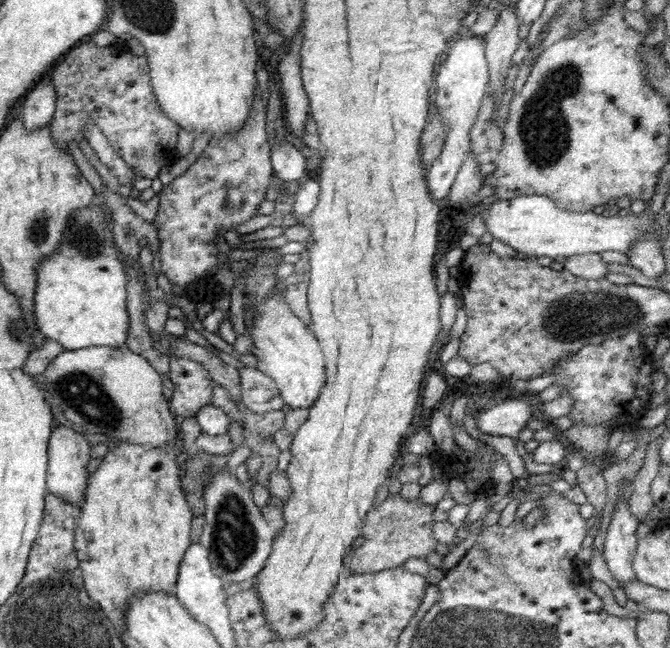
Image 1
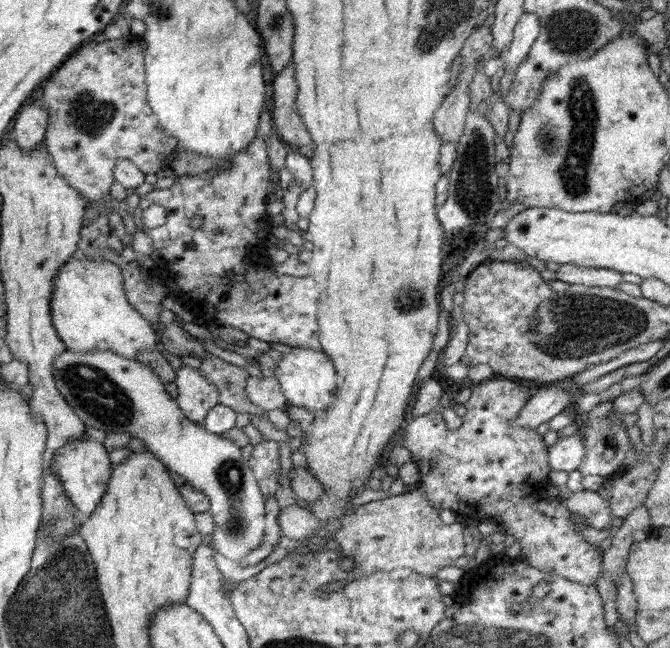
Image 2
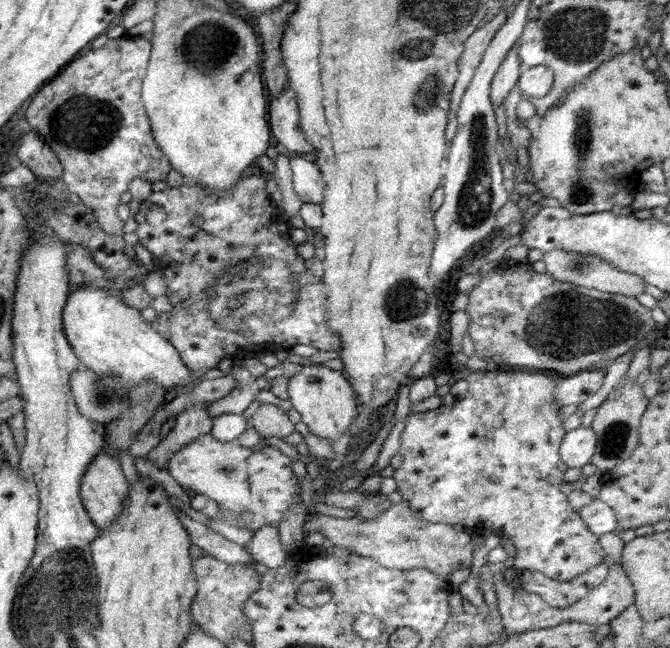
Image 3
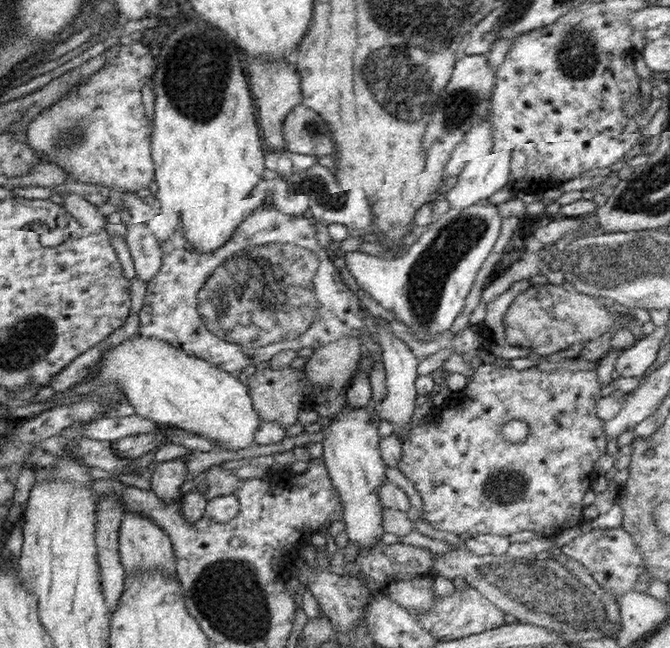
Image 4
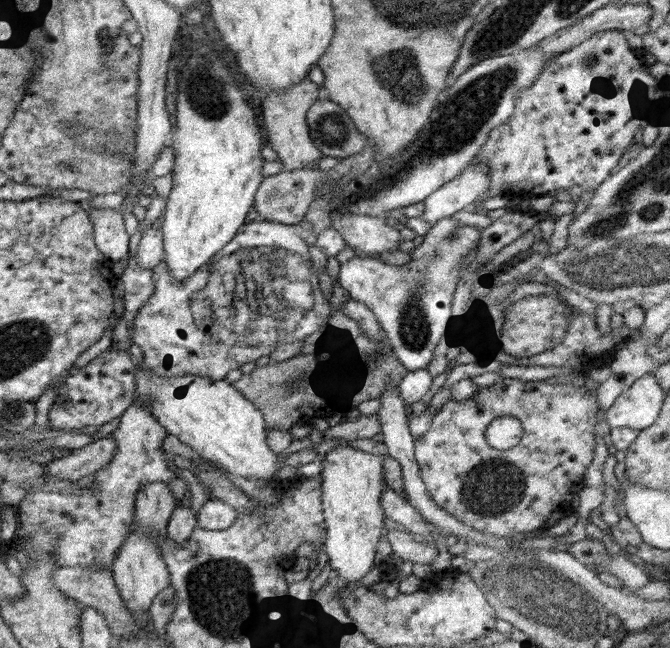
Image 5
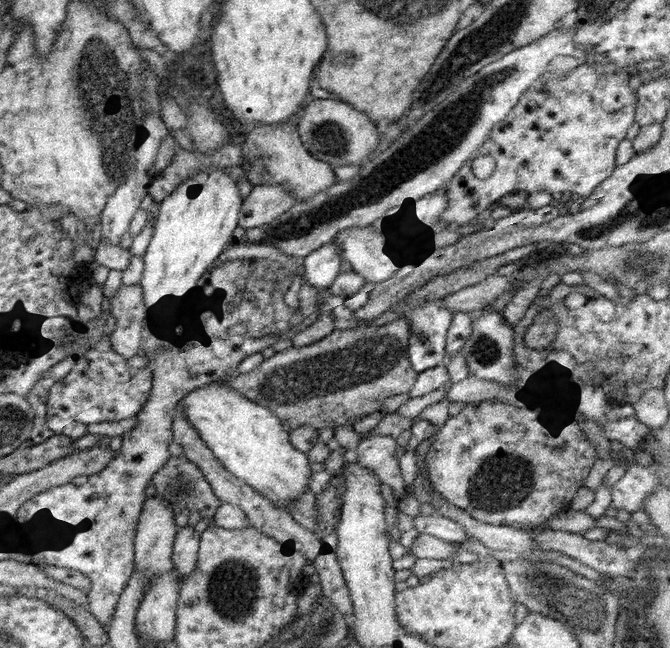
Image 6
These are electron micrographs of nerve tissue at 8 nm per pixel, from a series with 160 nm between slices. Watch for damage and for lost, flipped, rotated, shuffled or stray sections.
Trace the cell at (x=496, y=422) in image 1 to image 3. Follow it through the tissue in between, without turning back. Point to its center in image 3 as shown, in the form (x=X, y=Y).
(x=574, y=390)

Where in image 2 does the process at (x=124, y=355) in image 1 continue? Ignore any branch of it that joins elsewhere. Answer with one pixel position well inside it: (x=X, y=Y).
(x=115, y=394)

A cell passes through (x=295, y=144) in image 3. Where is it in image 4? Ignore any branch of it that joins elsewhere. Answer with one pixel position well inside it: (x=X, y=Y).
(x=305, y=132)

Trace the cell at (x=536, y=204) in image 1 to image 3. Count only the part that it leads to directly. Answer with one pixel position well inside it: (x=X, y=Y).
(x=669, y=260)

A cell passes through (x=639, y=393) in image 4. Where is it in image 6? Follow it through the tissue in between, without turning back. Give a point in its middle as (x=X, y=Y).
(x=652, y=409)

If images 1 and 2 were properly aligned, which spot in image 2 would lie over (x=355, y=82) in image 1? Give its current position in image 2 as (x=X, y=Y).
(x=356, y=73)

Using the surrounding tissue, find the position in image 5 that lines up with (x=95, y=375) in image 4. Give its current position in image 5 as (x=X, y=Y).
(x=85, y=376)

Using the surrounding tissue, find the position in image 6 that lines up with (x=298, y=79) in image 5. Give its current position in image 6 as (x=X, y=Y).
(x=287, y=84)

